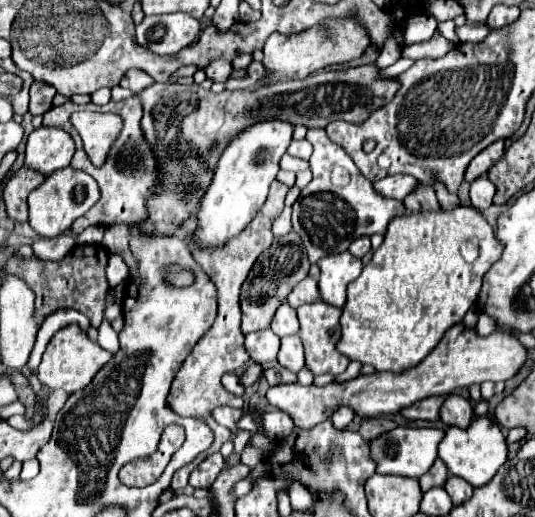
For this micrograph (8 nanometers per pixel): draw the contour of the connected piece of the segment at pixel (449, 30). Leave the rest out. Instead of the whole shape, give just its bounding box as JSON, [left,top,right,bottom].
[438,20,460,44]

